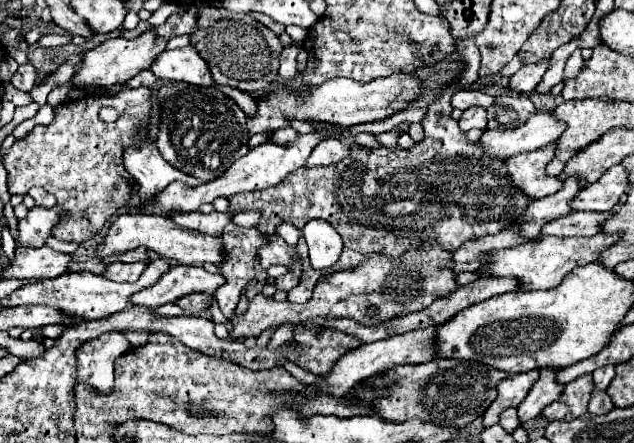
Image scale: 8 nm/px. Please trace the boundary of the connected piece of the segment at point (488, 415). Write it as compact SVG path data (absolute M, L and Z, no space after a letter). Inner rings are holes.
M530 371L526 375L512 375L508 379L504 379L498 385L498 397L494 399L494 403L490 405L490 409L484 413L484 427L492 427L494 423L498 423L500 413L508 407L518 407L518 403L522 403L522 399L526 399L530 387L536 383L538 379L538 371Z

